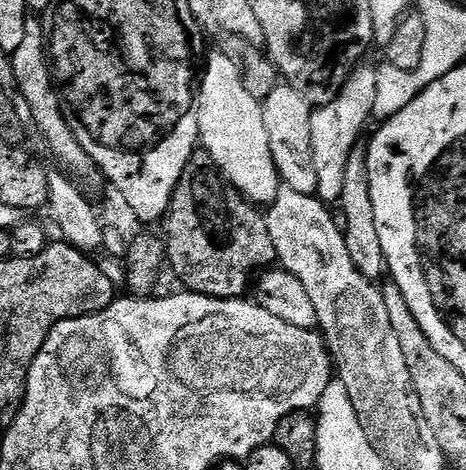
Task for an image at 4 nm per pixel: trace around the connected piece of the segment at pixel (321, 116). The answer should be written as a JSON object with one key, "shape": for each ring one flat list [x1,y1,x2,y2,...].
{"shape":[[361,66,355,68,350,78,343,84,329,104,319,105,310,118,310,146,314,154,314,171,318,174,316,196,332,206,342,194,342,178,346,178,346,166,350,154,358,147,360,131,373,119,374,97,378,78,376,68]]}

